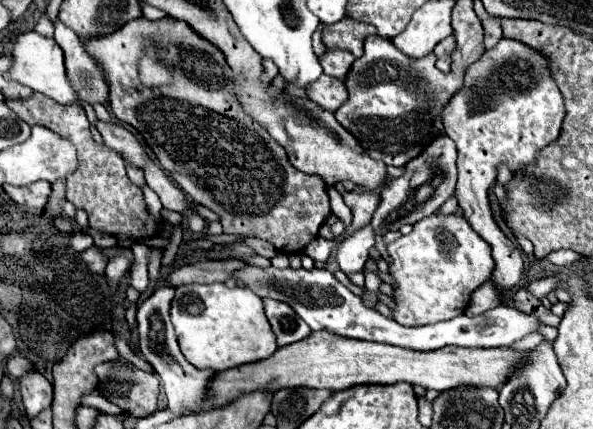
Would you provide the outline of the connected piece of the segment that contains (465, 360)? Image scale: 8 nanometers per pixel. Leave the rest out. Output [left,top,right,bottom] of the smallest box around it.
[211,332,525,408]

